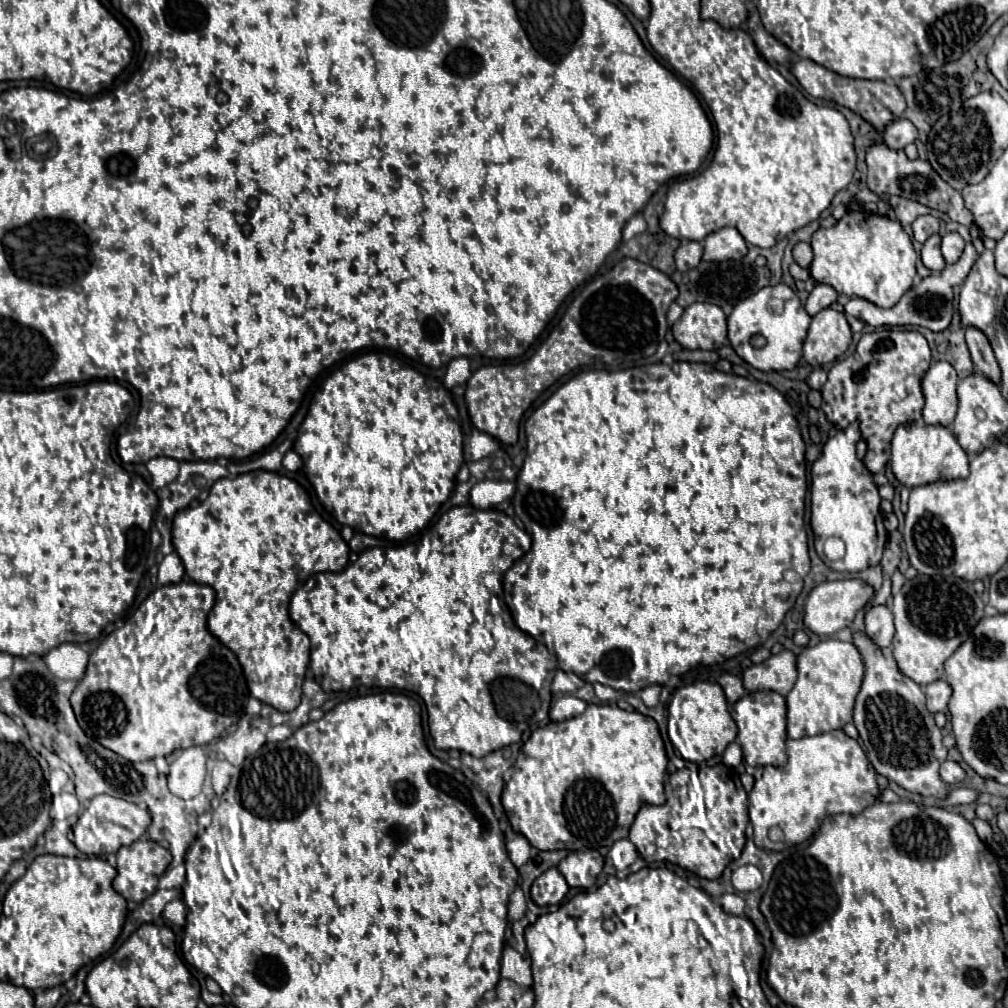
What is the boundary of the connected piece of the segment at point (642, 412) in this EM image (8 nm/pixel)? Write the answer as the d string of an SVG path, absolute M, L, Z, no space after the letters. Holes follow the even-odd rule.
M675 362L671 366L667 364L647 364L647 366L639 366L639 368L627 368L627 370L617 370L617 372L607 372L607 370L583 370L577 376L573 376L569 382L565 382L561 388L557 388L557 392L545 402L541 404L531 418L527 418L525 422L525 434L527 434L527 456L525 462L519 470L517 476L517 490L513 496L513 506L515 506L515 516L523 522L527 534L531 536L533 544L531 549L505 573L503 580L503 599L507 600L515 624L527 632L529 636L533 636L537 642L547 644L547 648L551 652L555 652L561 670L565 672L575 672L579 678L587 680L587 682L601 682L607 684L619 692L637 692L645 686L651 684L667 684L669 678L673 674L685 674L689 668L705 664L705 666L713 666L719 664L727 658L733 658L741 652L745 652L747 648L755 648L757 644L763 644L763 640L767 640L767 636L779 628L779 624L783 622L785 614L789 612L789 608L793 608L801 588L803 588L803 580L809 574L809 552L807 552L807 534L803 528L803 516L805 516L805 494L807 494L807 478L805 478L805 444L799 432L799 424L793 416L791 406L787 404L787 400L783 398L781 392L777 392L771 384L767 382L759 382L759 380L749 380L737 374L725 374L719 372L715 368L707 368L705 364L695 364L695 362ZM793 570L797 572L797 580L789 582L785 580L785 572Z

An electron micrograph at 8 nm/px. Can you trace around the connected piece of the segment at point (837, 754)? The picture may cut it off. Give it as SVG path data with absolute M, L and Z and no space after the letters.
M831 730L831 732L817 734L817 736L805 736L799 740L789 738L787 754L789 754L789 762L785 766L765 766L763 768L761 776L755 780L751 794L749 794L749 820L751 820L751 826L755 832L755 846L759 846L759 848L777 852L776 839L783 841L778 842L782 843L780 850L785 849L786 846L805 842L817 832L817 828L825 820L825 816L841 814L841 812L857 816L867 806L871 806L875 802L875 798L879 796L875 768L867 760L859 742L849 738L843 730Z

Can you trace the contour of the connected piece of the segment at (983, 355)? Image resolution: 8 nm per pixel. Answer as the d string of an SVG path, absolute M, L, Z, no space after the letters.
M969 328L969 330L965 330L965 340L967 340L969 352L971 352L975 370L981 372L983 376L987 376L993 384L1001 386L1001 370L999 370L999 364L995 360L995 354L991 350L987 336L983 336L983 332L979 332L977 328Z

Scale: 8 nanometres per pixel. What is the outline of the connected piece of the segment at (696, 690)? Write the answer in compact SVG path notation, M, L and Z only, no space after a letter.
M695 682L679 688L667 708L667 731L671 744L684 760L699 764L711 756L723 754L737 736L737 724L729 714L723 688L711 682Z

